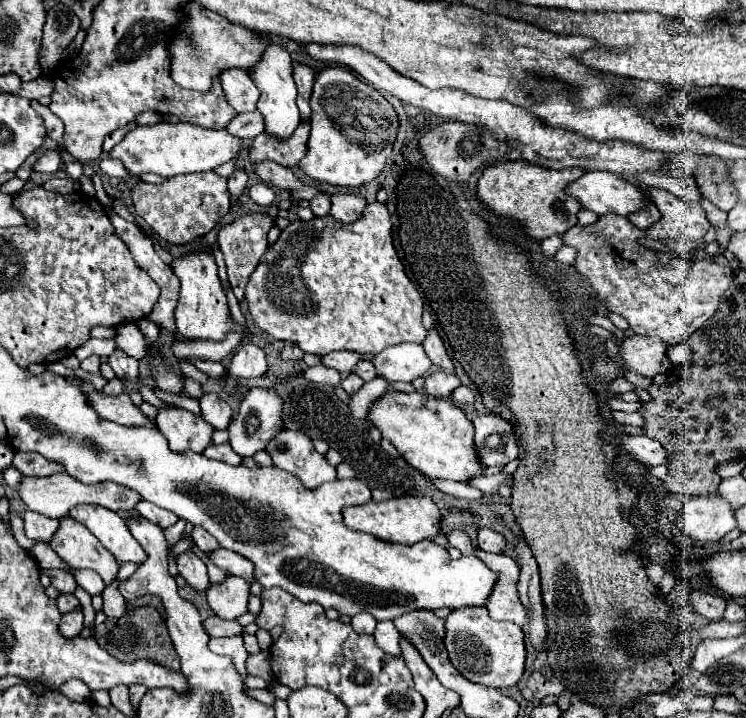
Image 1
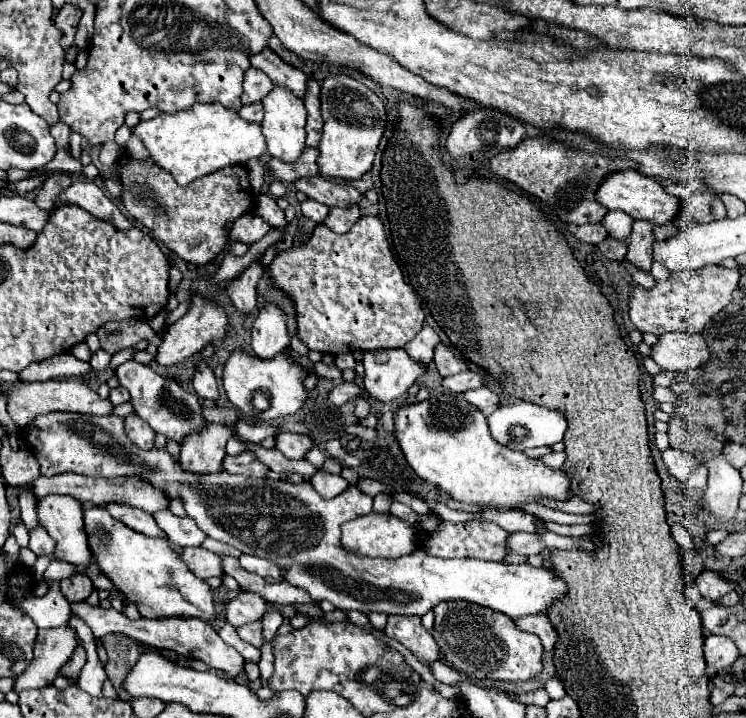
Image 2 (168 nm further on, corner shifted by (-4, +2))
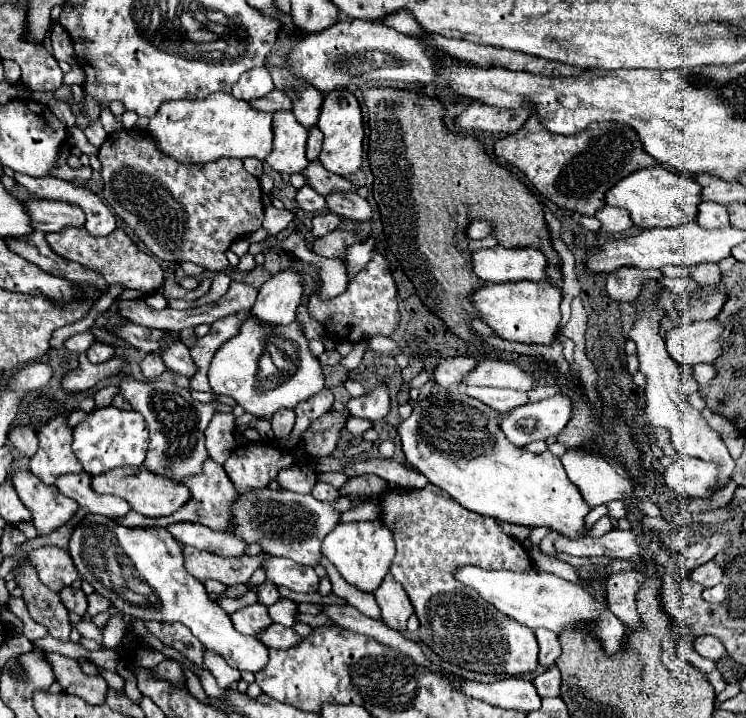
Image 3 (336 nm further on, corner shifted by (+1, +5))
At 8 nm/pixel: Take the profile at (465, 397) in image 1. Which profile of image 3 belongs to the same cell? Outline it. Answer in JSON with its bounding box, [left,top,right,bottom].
[467,387,527,411]

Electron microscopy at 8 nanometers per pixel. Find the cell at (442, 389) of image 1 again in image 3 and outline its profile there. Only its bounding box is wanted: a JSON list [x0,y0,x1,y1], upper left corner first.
[461,361,535,391]

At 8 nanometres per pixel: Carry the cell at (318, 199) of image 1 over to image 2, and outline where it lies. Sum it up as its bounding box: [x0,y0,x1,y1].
[301,200,328,222]

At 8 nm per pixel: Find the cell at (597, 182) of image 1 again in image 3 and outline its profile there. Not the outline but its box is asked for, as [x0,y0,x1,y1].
[605,165,701,229]

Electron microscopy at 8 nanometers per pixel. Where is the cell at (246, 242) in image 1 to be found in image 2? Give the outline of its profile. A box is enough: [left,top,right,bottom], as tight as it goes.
[228,262,264,316]

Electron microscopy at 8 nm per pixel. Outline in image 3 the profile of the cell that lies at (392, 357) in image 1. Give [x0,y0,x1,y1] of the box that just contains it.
[347,383,389,421]

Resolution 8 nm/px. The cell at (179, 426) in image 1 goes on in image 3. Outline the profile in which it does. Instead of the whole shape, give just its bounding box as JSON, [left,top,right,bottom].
[163,457,237,531]

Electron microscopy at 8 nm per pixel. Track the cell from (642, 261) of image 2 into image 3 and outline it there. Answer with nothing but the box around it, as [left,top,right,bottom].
[607,269,659,303]

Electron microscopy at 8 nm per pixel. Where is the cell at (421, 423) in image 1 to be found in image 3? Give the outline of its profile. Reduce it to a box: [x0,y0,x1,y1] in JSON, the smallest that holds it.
[397,393,591,539]

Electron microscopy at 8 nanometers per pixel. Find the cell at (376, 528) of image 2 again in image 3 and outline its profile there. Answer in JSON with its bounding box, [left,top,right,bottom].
[323,519,395,593]

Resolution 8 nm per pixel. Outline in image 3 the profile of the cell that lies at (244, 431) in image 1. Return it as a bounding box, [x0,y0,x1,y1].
[209,317,323,417]

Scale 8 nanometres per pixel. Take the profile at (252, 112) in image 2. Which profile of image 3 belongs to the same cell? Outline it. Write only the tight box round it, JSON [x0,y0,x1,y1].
[247,89,291,113]

